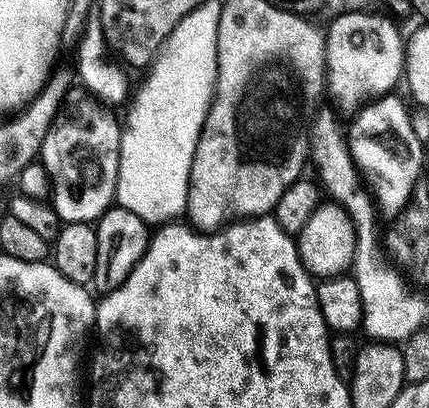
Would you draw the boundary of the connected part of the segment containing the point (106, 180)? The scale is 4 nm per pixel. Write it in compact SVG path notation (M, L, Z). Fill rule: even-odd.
M72 87L63 97L55 124L45 135L41 150L41 163L51 176L50 204L63 223L95 223L106 209L112 208L115 200L115 184L119 178L119 138L121 121L98 97L84 87Z

